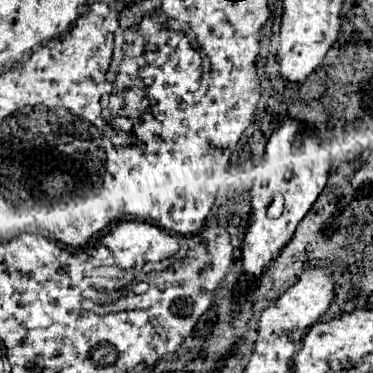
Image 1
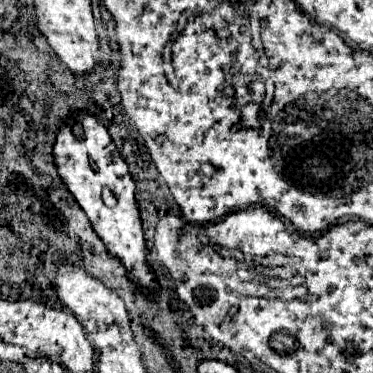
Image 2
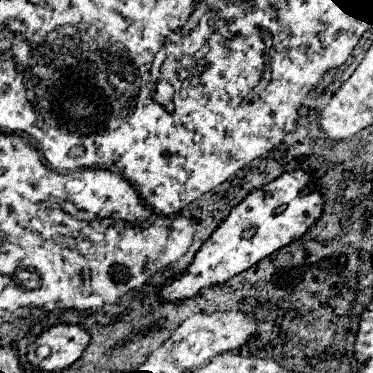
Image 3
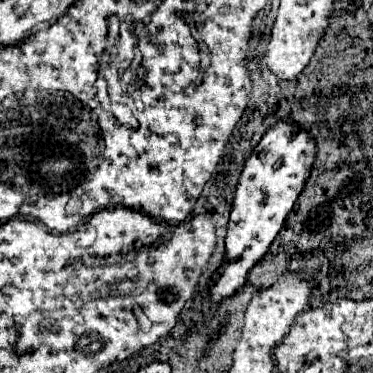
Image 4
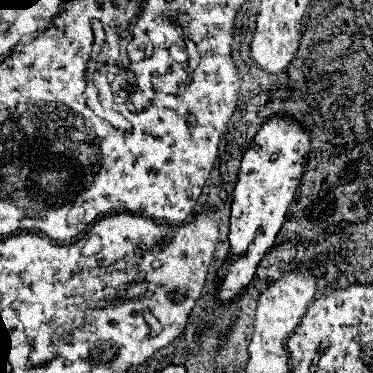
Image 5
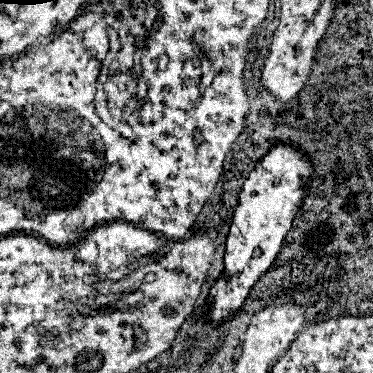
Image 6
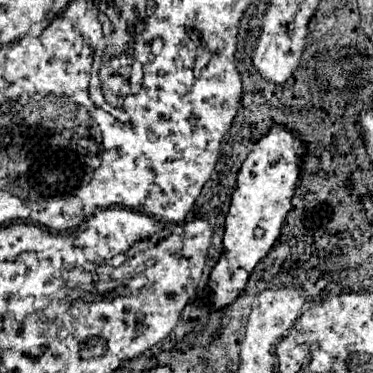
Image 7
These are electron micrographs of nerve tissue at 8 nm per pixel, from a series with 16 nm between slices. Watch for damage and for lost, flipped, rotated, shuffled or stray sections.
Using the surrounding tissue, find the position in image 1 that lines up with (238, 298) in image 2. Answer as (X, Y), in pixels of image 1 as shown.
(148, 310)

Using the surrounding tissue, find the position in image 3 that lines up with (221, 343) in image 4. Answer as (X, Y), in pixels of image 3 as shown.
(143, 341)

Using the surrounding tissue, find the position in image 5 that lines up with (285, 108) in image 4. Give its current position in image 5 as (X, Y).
(278, 100)

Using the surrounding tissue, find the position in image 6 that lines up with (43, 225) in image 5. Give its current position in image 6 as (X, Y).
(41, 227)

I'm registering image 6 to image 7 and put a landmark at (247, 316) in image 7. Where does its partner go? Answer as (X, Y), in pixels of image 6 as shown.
(244, 335)

